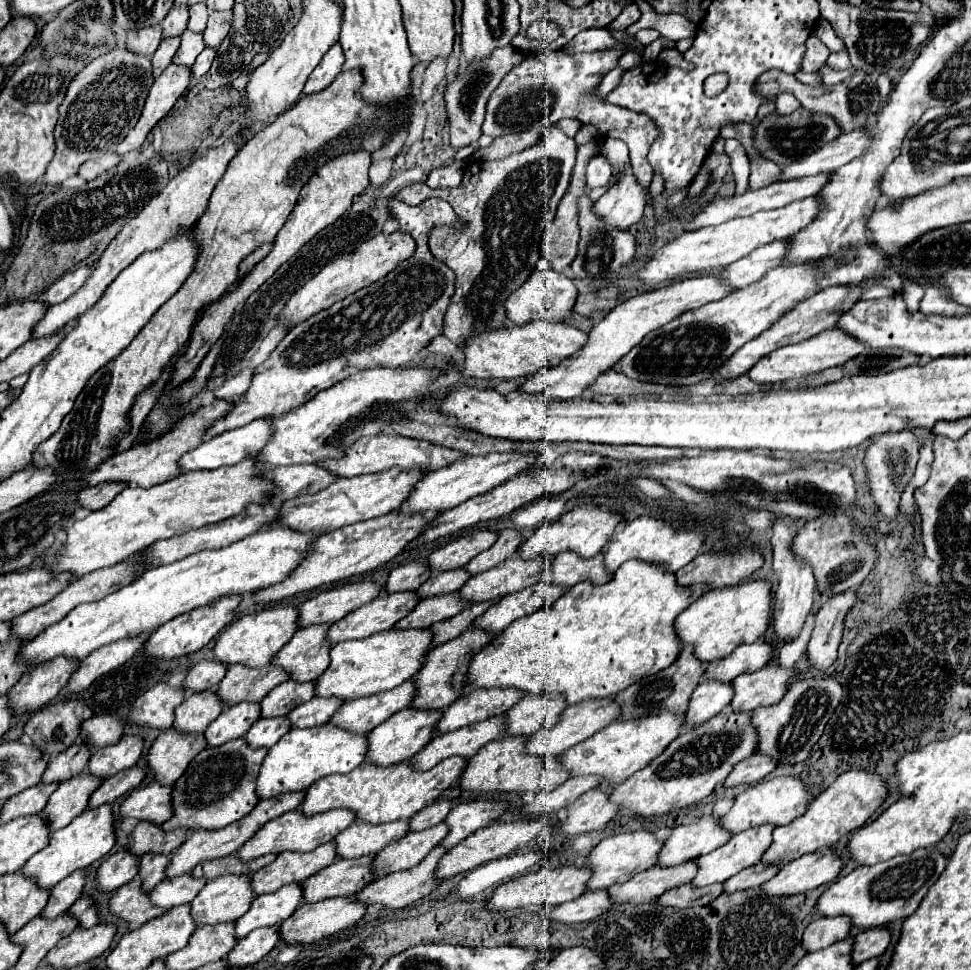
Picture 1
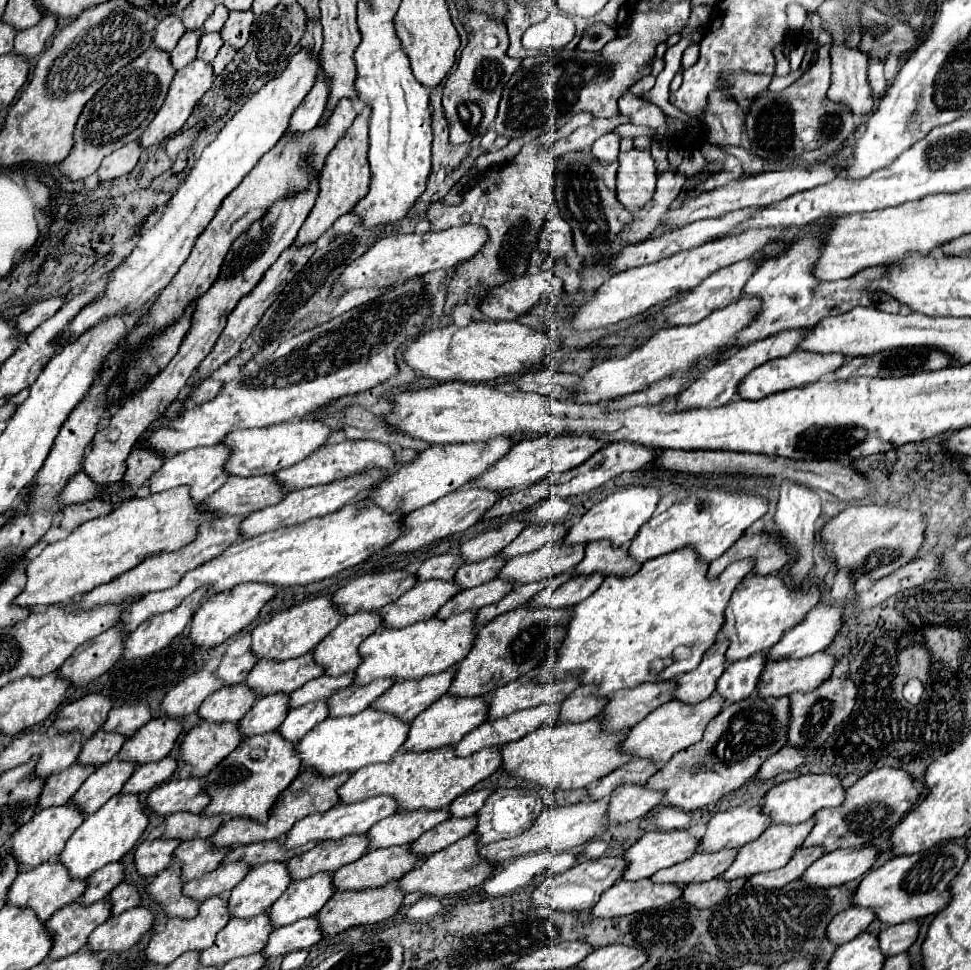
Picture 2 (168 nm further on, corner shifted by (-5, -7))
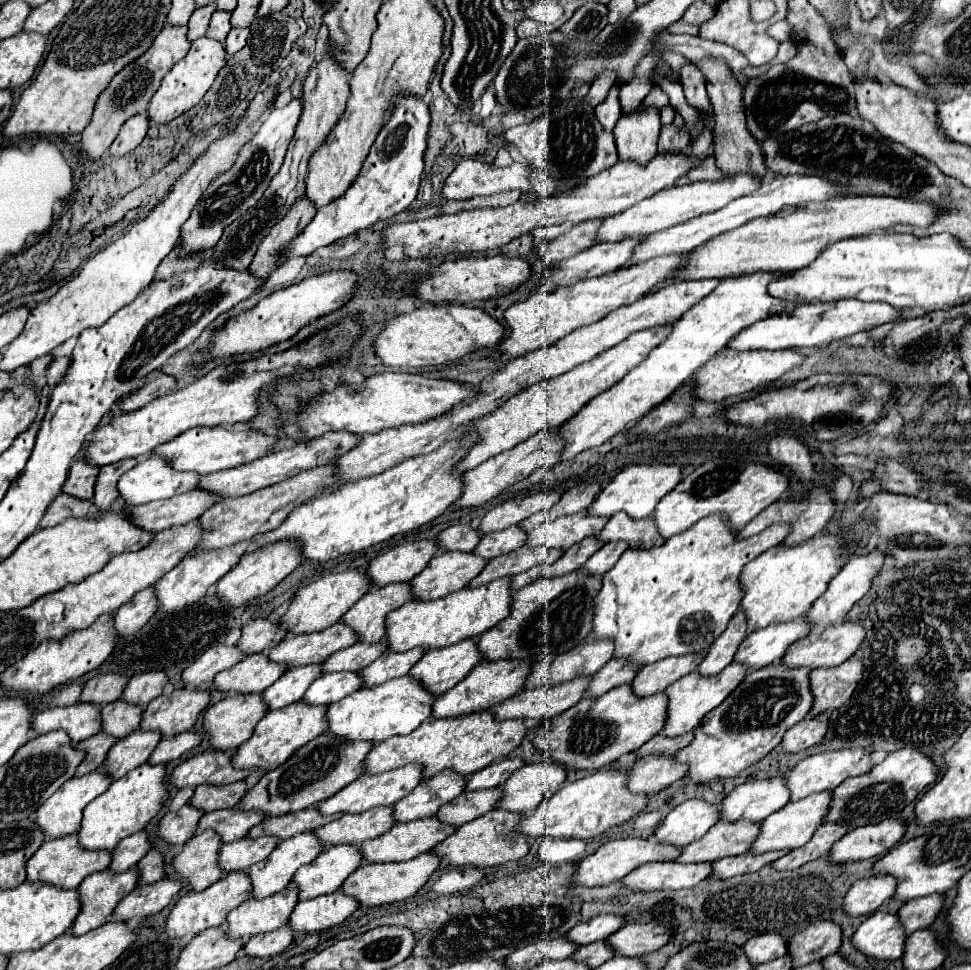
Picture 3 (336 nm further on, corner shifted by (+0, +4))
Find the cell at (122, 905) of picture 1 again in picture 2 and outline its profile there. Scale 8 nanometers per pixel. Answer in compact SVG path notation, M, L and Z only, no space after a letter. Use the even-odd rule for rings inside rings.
M171 862L169 868L165 868L159 876L155 876L149 890L167 916L195 918L199 912L199 902L183 894L181 866L183 866L181 862Z

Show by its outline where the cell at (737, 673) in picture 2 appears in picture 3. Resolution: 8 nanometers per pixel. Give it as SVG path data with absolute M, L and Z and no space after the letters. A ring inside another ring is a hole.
M802 619L758 629L740 643L734 663L744 665L748 671L762 669L764 665L776 663L776 661L780 661L780 657L784 655L788 645L794 643L796 639L806 637L808 631L810 631L810 627L804 625Z

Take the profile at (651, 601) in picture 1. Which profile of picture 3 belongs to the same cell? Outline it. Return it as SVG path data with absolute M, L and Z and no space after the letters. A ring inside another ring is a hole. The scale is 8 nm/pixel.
M704 517L684 533L666 539L660 547L628 549L618 563L602 575L602 587L594 601L592 637L614 641L614 659L624 659L630 665L656 663L670 655L688 655L708 649L710 643L726 629L728 619L738 609L742 591L738 587L740 571L760 553L782 543L788 535L788 525L772 525L758 535L736 541L736 533L728 531L724 517Z

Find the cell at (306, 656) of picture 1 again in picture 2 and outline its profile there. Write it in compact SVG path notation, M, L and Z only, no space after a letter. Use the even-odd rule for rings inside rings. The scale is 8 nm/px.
M357 612L345 616L341 624L313 650L317 664L325 668L329 676L341 676L355 670L361 664L361 642L381 630L383 618L379 612Z

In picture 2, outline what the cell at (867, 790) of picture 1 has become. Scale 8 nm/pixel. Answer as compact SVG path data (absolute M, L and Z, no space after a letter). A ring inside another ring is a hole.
M901 768L871 770L847 790L847 798L843 804L835 808L823 808L815 814L817 824L811 836L805 840L803 848L819 844L825 848L825 852L829 852L837 848L867 844L873 838L881 836L883 832L895 828L903 820L903 816L913 808L919 796L921 796L921 788L915 786L915 780L909 772Z

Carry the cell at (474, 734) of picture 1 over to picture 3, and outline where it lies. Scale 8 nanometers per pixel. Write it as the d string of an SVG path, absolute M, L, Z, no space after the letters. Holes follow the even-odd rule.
M576 677L562 685L546 685L538 689L520 691L514 697L506 699L504 703L492 707L496 721L504 719L552 719L572 705L576 705L584 697L584 689L590 677Z

